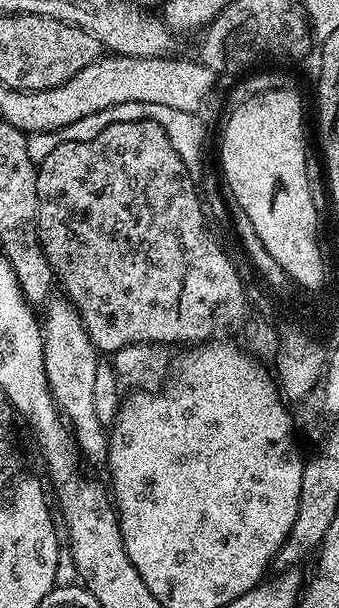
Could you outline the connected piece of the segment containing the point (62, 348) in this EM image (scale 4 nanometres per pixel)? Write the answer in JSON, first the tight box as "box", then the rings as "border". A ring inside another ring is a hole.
{"box":[42,298,108,465],"border":[[[65,298],[51,299],[44,316],[42,345],[44,346],[44,370],[48,374],[48,386],[52,390],[58,411],[62,413],[77,444],[81,459],[87,465],[102,464],[108,447],[107,429],[96,422],[92,397],[96,394],[96,366],[100,359],[98,348],[84,330],[80,314]]]}

